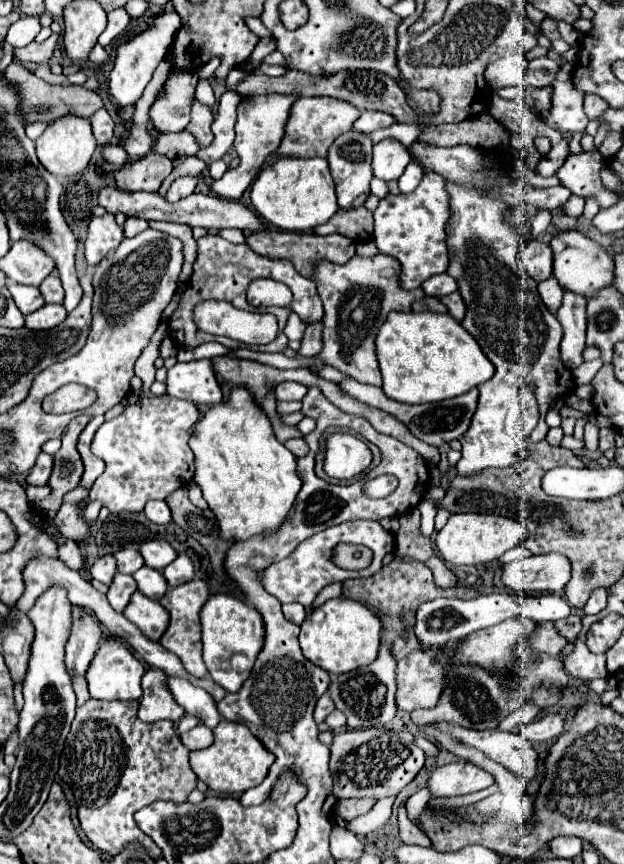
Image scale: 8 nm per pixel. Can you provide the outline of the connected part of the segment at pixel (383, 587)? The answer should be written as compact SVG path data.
M401 556L401 558L395 558L389 566L383 566L377 574L369 576L369 578L359 578L359 580L347 580L343 584L343 596L351 598L351 600L357 600L357 602L363 602L375 610L379 610L383 614L383 622L387 626L387 630L395 630L399 632L401 630L401 620L399 620L399 614L403 610L417 610L417 606L425 600L433 600L437 596L467 596L467 588L449 588L449 590L439 590L435 588L435 582L433 582L433 574L431 570L415 560L415 558L409 558L409 556Z

